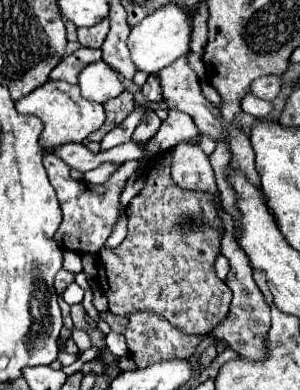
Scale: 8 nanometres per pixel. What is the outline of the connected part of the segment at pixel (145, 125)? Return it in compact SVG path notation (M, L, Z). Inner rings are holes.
M149 112L149 116L135 128L135 132L133 132L133 140L139 142L139 144L145 144L149 138L153 138L153 136L157 134L159 126L161 126L159 116L157 116L155 112Z

